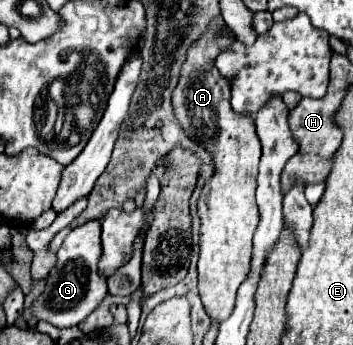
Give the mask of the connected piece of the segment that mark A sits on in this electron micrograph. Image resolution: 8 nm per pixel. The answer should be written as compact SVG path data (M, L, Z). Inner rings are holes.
M222 17L214 19L202 41L190 49L182 65L180 83L174 89L174 111L178 121L182 121L182 127L196 143L210 151L216 163L216 173L202 189L198 201L202 221L198 289L206 313L216 323L222 323L232 315L236 291L250 275L252 235L260 221L258 205L254 201L260 157L258 135L254 133L254 121L250 121L250 117L242 117L230 109L230 85L226 85L224 77L214 69L218 49L224 49L234 39L232 35L218 35L220 25L224 25Z

